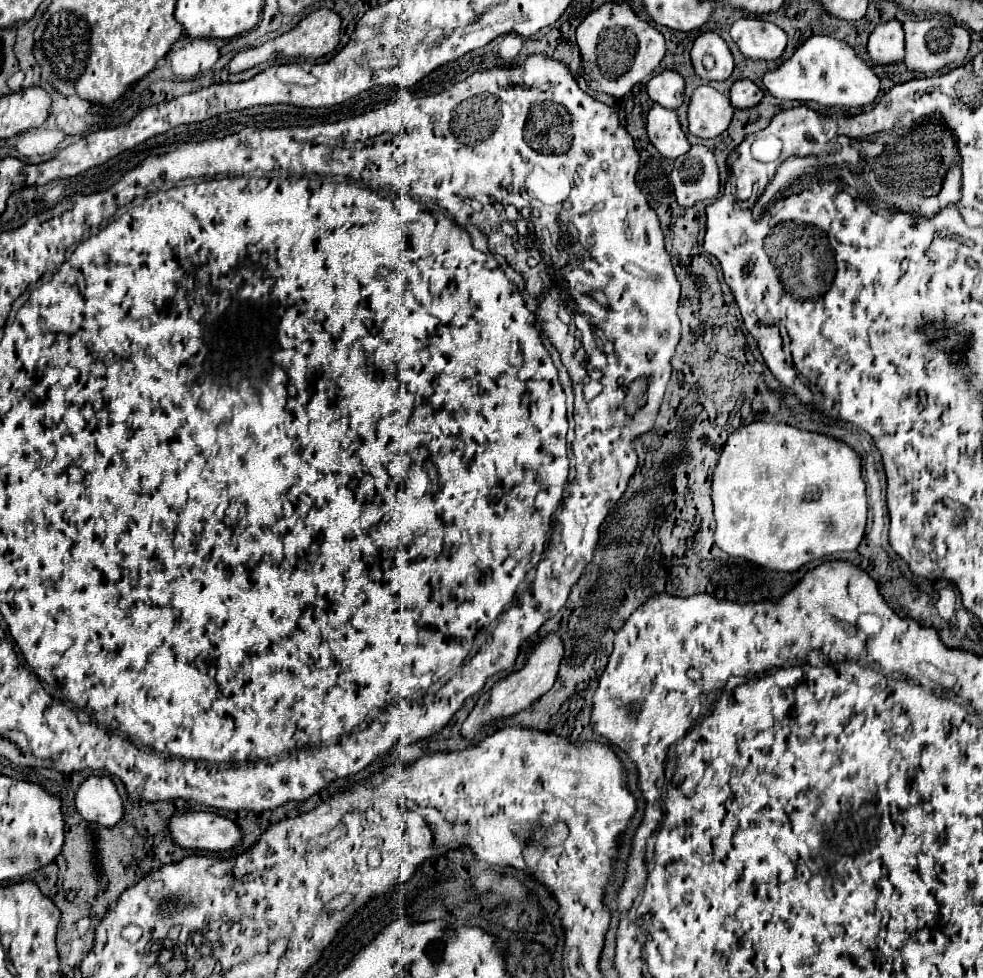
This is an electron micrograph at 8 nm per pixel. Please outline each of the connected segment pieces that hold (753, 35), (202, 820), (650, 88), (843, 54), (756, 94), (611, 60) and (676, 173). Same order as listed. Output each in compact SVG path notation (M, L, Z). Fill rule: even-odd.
M758 18L736 20L730 36L750 60L778 60L786 48L786 34L776 24Z
M214 812L176 814L170 820L170 832L180 848L204 852L234 850L244 838L244 832L232 820Z
M664 70L656 74L648 84L646 92L652 102L674 110L676 106L682 104L682 94L684 94L684 80L678 72L674 70Z
M822 35L808 38L792 58L788 58L780 68L770 70L764 76L764 86L778 100L816 102L822 108L842 110L870 106L880 92L878 76L846 42Z
M738 80L734 82L732 90L730 90L730 104L734 108L740 108L740 110L746 110L746 108L752 108L756 106L760 100L762 100L762 90L750 82L750 80Z
M604 4L584 18L576 30L576 44L582 56L584 80L596 92L604 92L620 100L638 82L648 78L664 58L664 36L640 20L628 4Z
M692 146L674 160L670 180L680 206L694 206L700 200L716 198L718 166L714 154L706 146Z

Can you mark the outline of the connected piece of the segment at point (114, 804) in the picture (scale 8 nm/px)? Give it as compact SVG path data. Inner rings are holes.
M90 776L76 792L76 810L86 822L114 828L124 816L124 804L114 782L106 776Z

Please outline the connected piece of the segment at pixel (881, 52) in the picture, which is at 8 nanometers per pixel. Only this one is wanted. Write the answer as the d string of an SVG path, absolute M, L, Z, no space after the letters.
M890 20L880 24L868 38L868 54L874 64L898 64L904 56L902 22Z

